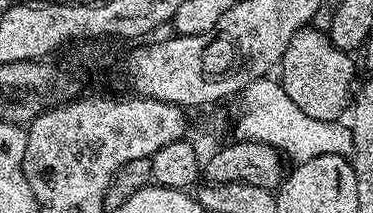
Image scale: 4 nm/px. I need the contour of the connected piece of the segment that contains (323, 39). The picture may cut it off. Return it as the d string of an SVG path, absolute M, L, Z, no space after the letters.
M313 28L301 29L291 39L291 43L287 43L287 51L283 51L281 56L279 80L283 91L291 95L291 103L295 103L299 111L311 115L311 119L336 121L354 100L353 76L357 69L353 66L354 58L331 43L328 32L321 30L320 33Z

